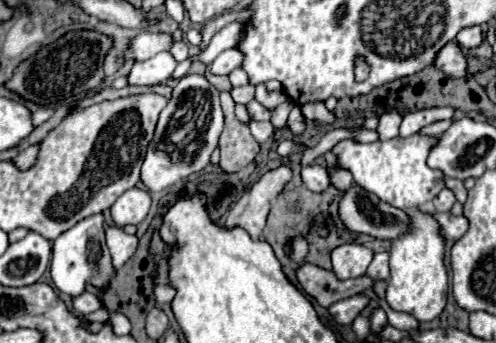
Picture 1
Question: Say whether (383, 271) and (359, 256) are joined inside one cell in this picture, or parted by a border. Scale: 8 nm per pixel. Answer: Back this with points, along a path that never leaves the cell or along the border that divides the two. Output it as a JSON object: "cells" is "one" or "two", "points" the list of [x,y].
{"cells":"two","points":[[367,274],[368,267],[370,266],[370,263],[372,262],[372,259],[374,258],[375,254]]}

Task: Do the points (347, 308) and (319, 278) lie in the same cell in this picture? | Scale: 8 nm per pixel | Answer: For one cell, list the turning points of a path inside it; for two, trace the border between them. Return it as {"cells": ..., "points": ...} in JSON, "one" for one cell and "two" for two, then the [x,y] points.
{"cells":"two","points":[[327,308],[330,305],[332,305],[332,303],[336,303],[336,301],[341,301],[342,299],[353,297],[354,295],[363,294]]}

